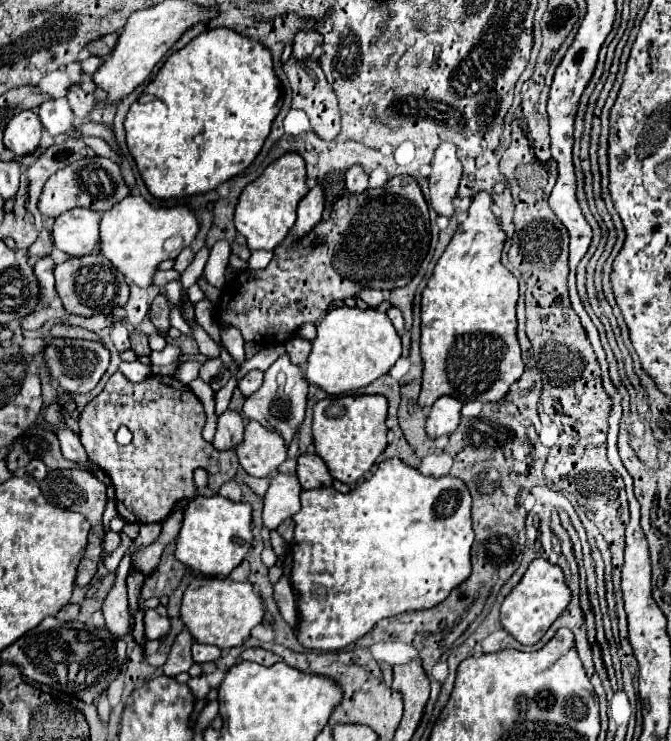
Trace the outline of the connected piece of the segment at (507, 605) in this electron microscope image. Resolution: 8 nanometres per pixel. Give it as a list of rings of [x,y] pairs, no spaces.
[[[536,558],[530,562],[522,580],[512,588],[512,592],[502,602],[502,608],[500,608],[502,628],[508,634],[512,634],[520,644],[532,646],[546,634],[552,622],[566,610],[568,598],[570,594],[568,594],[568,586],[564,584],[562,568],[550,564],[544,558]]]

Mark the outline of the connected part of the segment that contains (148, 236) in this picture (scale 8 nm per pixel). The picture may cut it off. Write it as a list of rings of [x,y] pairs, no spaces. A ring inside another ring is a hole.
[[[128,196],[100,214],[100,254],[106,256],[136,286],[148,288],[152,286],[152,276],[158,270],[158,264],[168,258],[176,258],[182,248],[190,246],[196,232],[198,220],[188,206],[156,208],[142,196]],[[174,236],[180,236],[182,244],[166,250],[164,244]]]

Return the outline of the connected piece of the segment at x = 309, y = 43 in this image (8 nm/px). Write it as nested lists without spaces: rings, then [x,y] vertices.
[[[298,32],[296,38],[294,38],[294,50],[292,50],[292,56],[296,60],[306,60],[314,54],[314,50],[322,44],[322,36],[316,34],[316,32]]]

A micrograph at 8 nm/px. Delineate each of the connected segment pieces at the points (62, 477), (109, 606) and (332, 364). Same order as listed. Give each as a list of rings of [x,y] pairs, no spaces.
[[[74,468],[74,470],[64,470],[64,472],[60,472],[60,470],[48,472],[48,476],[40,482],[40,490],[42,490],[44,498],[52,506],[80,512],[90,522],[88,546],[86,546],[86,552],[84,552],[84,558],[82,558],[82,562],[78,566],[78,576],[76,576],[76,584],[78,586],[88,586],[90,580],[94,578],[94,574],[98,570],[96,566],[100,562],[100,540],[104,536],[104,530],[102,530],[102,514],[104,514],[104,508],[106,508],[106,486],[94,474],[90,474],[88,470]]]
[[[124,556],[116,570],[114,584],[102,606],[102,614],[106,618],[106,628],[112,634],[116,634],[116,638],[130,632],[130,610],[128,610],[128,592],[126,592],[128,574],[130,574],[130,558]]]
[[[336,306],[318,324],[318,336],[312,342],[312,352],[306,362],[304,378],[308,384],[320,386],[328,394],[344,394],[358,390],[388,374],[402,354],[400,336],[390,318],[376,308],[360,310],[350,306]]]

